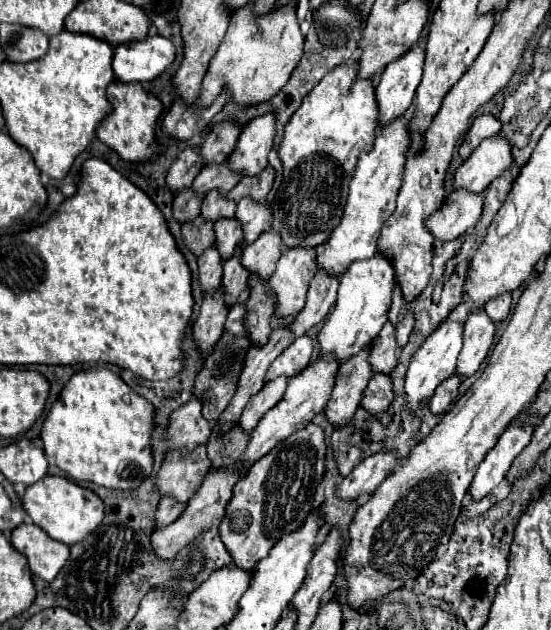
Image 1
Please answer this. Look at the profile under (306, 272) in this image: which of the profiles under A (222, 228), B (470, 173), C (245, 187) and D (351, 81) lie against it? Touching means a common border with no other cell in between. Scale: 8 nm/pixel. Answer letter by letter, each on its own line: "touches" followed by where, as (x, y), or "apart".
A: apart
B: apart
C: apart
D: touches (299, 245)

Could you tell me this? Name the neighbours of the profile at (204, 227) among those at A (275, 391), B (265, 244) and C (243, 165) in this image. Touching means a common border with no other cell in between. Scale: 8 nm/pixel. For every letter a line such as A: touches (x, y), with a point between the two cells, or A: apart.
A: apart
B: apart
C: apart

